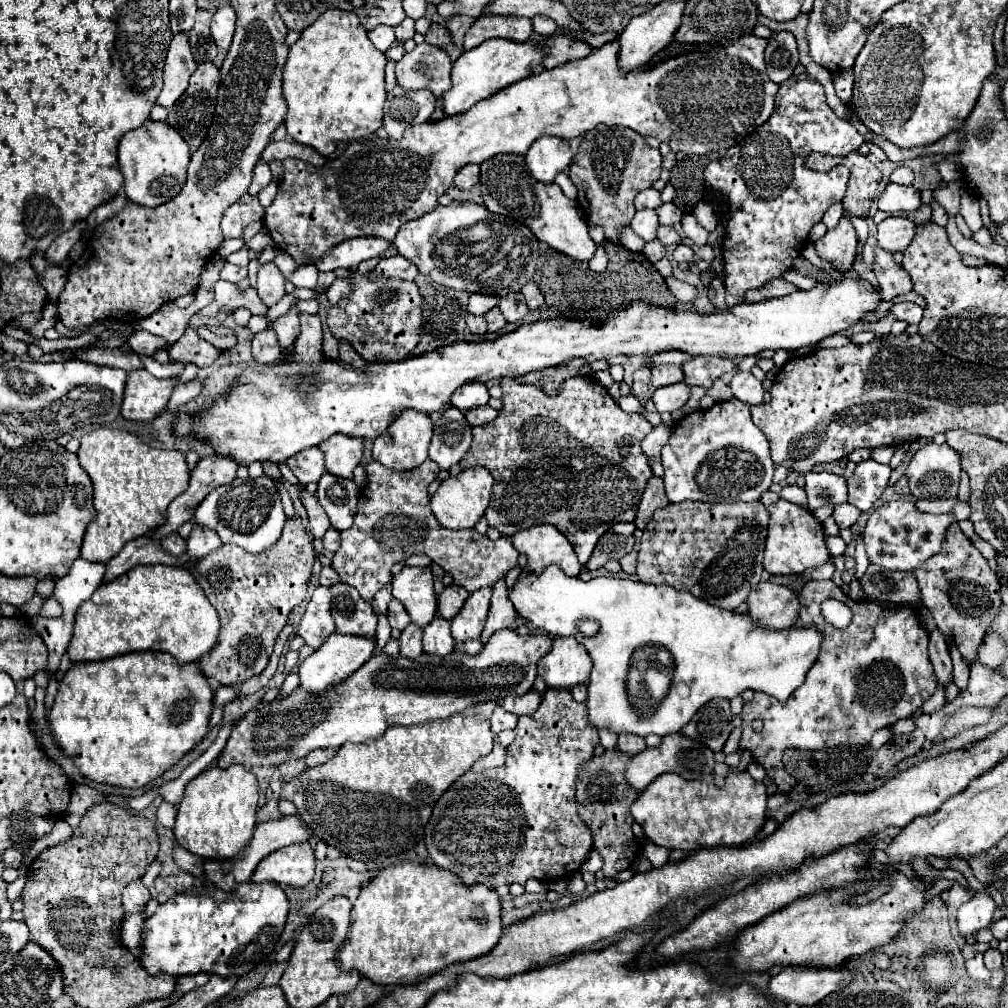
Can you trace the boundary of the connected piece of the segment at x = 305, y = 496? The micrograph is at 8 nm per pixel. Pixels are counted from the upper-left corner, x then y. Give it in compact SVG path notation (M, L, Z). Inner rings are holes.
M302 489L300 497L302 497L302 503L304 503L306 511L308 511L308 531L310 531L310 535L312 535L314 539L322 539L324 533L326 533L326 529L330 527L328 515L324 513L324 509L322 509L322 505L318 503L316 495L312 495L312 493L308 493L306 489Z

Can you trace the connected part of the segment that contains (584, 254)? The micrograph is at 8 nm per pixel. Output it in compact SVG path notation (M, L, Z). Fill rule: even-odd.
M494 155L492 159L486 159L480 169L480 187L488 211L522 221L532 227L540 241L576 261L590 261L594 257L596 243L588 233L586 219L578 203L568 199L554 183L536 183L536 179L528 175L522 155Z

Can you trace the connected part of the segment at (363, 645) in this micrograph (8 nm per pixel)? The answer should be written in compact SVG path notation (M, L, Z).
M330 635L324 645L314 651L312 655L308 655L306 659L300 661L298 665L298 677L300 677L300 685L302 689L310 691L310 693L324 693L330 687L342 683L346 677L350 677L360 665L364 665L372 653L374 653L374 639L356 639L352 635Z

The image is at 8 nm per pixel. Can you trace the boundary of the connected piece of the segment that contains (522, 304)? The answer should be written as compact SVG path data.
M522 293L506 295L504 299L500 299L498 307L500 307L500 311L502 311L502 315L506 317L508 323L518 323L518 321L522 321L522 319L528 315L528 311L530 311Z

